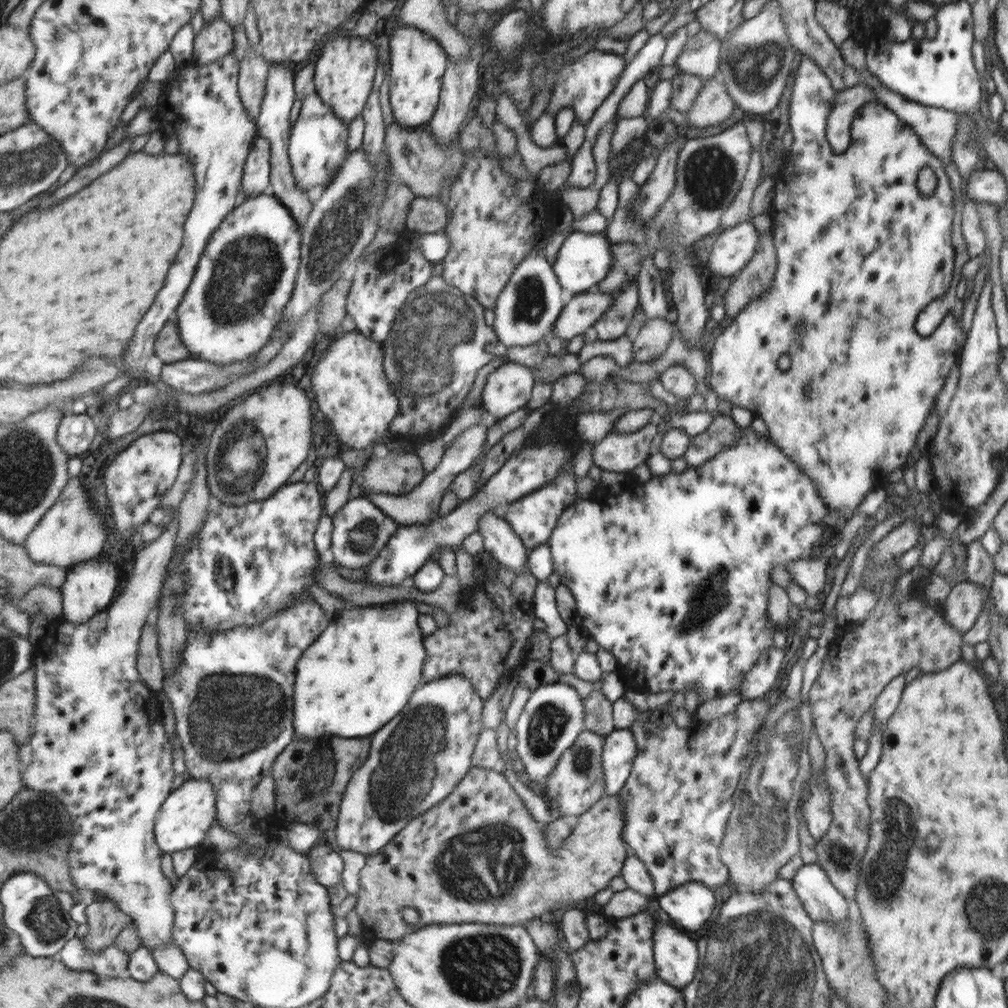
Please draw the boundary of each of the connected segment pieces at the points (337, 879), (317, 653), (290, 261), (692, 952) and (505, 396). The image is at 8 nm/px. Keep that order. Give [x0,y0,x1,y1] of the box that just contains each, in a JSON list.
[[308,843,345,887],[293,602,427,742],[177,191,303,366],[653,921,697,990],[481,363,533,420]]

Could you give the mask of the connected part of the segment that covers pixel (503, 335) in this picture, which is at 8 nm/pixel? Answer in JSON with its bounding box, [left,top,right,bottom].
[492,249,563,348]

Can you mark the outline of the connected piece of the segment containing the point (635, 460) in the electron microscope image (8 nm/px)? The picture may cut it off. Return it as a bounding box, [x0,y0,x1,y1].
[592,422,656,472]

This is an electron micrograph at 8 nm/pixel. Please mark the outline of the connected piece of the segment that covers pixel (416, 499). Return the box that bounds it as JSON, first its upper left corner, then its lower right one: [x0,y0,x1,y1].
[363,424,487,526]

